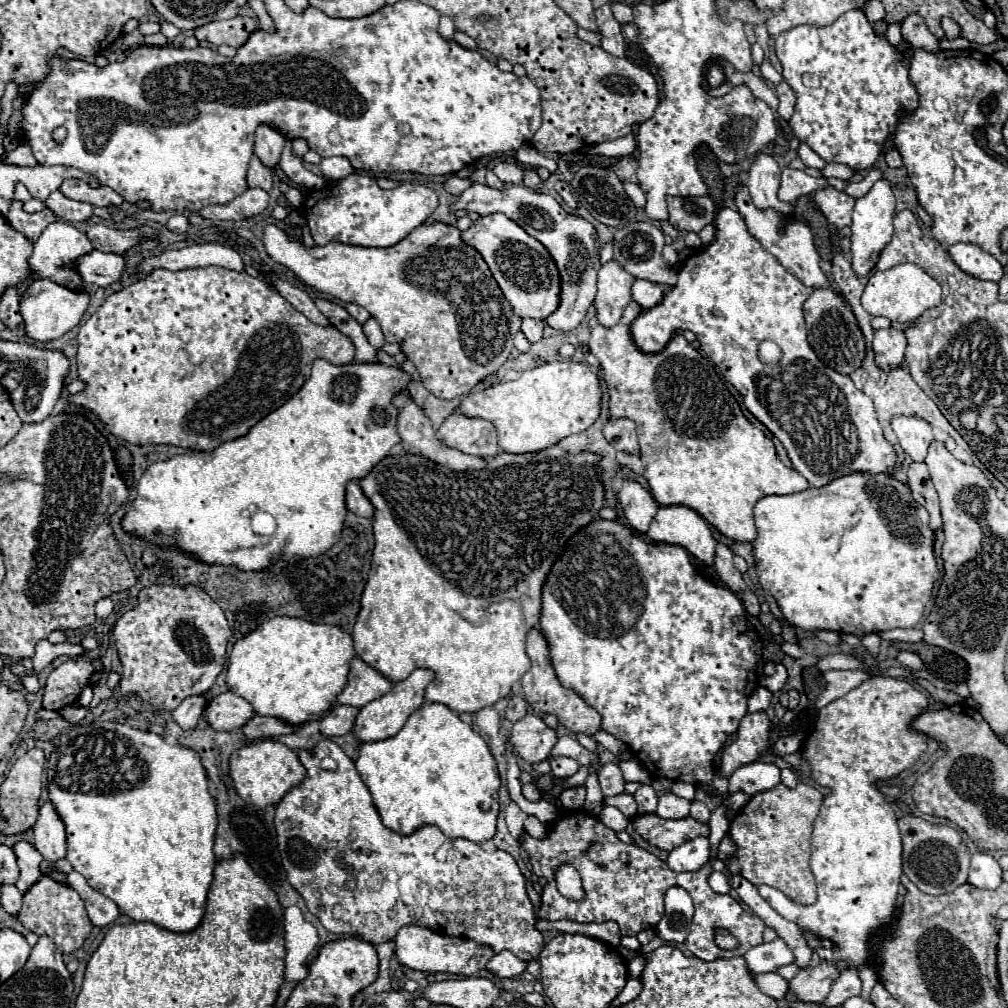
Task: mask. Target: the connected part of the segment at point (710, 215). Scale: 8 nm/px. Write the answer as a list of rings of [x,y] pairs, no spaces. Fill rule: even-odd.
[[[668,196],[668,222],[684,232],[700,232],[706,224],[712,224],[716,218],[716,208],[710,196],[700,198],[676,198]]]

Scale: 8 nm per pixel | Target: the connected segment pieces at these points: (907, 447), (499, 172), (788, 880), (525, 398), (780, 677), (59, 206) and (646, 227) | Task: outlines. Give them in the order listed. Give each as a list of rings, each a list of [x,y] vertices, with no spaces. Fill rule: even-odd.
[[[894,418],[892,428],[898,436],[900,446],[914,462],[924,462],[928,446],[934,442],[934,432],[922,418]]]
[[[500,162],[494,166],[492,170],[504,184],[520,184],[522,176],[524,176],[524,168],[518,164],[508,164],[508,162]]]
[[[778,784],[776,788],[756,794],[750,802],[738,810],[736,818],[730,822],[730,838],[738,846],[736,858],[728,860],[730,874],[738,874],[754,886],[761,884],[782,890],[796,904],[816,902],[816,882],[810,872],[810,834],[812,822],[822,806],[822,794],[814,786],[798,784],[796,788],[786,788]]]
[[[552,360],[522,372],[514,382],[504,382],[468,394],[460,402],[466,416],[490,420],[498,432],[498,446],[510,454],[544,450],[566,436],[584,432],[600,416],[602,386],[598,376],[582,362]]]
[[[776,664],[776,674],[774,676],[764,676],[760,678],[760,686],[764,686],[770,692],[778,692],[786,682],[786,668],[782,664]]]
[[[58,190],[52,192],[46,202],[44,202],[58,218],[68,220],[68,222],[84,222],[92,216],[92,206],[86,202],[76,202],[76,200],[68,200],[64,198]]]
[[[632,222],[614,234],[614,260],[618,260],[624,266],[624,270],[628,270],[634,278],[644,278],[664,286],[676,286],[678,272],[666,264],[666,260],[662,258],[662,248],[664,234],[660,226],[650,222]]]

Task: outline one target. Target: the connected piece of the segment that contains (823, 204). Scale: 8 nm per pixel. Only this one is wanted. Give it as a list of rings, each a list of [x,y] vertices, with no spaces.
[[[828,188],[828,190],[820,190],[814,194],[814,202],[818,204],[818,208],[822,210],[822,214],[828,218],[830,224],[834,224],[836,228],[844,228],[850,226],[850,216],[852,216],[852,202],[854,198],[836,190],[836,188]]]

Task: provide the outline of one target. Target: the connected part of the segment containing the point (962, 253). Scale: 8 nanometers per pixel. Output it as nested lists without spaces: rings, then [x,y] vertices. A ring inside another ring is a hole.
[[[968,242],[952,244],[948,252],[952,260],[970,276],[976,276],[980,280],[992,280],[992,282],[998,282],[1002,278],[1000,262],[976,244],[968,244]]]

